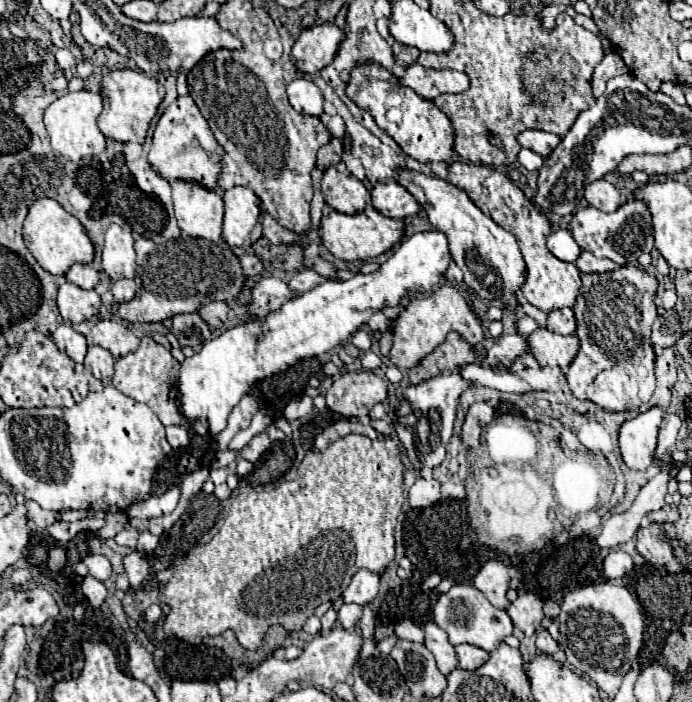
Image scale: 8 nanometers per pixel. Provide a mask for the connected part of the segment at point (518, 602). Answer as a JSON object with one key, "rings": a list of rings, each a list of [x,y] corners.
{"rings":[[[536,594],[518,596],[518,598],[506,608],[506,612],[510,614],[514,626],[524,632],[524,636],[532,636],[532,634],[540,628],[540,622],[542,622],[542,618],[544,618],[542,600],[540,600]]]}

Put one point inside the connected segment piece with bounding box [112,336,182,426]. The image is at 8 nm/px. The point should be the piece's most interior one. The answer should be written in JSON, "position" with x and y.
{"position":[150,375]}

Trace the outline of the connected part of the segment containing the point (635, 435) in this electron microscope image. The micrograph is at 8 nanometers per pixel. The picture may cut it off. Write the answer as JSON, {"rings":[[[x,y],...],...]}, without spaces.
{"rings":[[[650,408],[644,414],[628,420],[620,428],[620,454],[628,468],[646,470],[654,460],[658,428],[662,422],[662,410]]]}

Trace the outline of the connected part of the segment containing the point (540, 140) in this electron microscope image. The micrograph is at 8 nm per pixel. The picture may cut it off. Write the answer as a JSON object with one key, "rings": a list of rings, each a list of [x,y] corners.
{"rings":[[[524,130],[518,134],[518,144],[524,148],[530,148],[532,152],[540,154],[542,158],[550,156],[550,152],[556,148],[558,142],[560,142],[560,136],[542,132],[542,130]]]}

